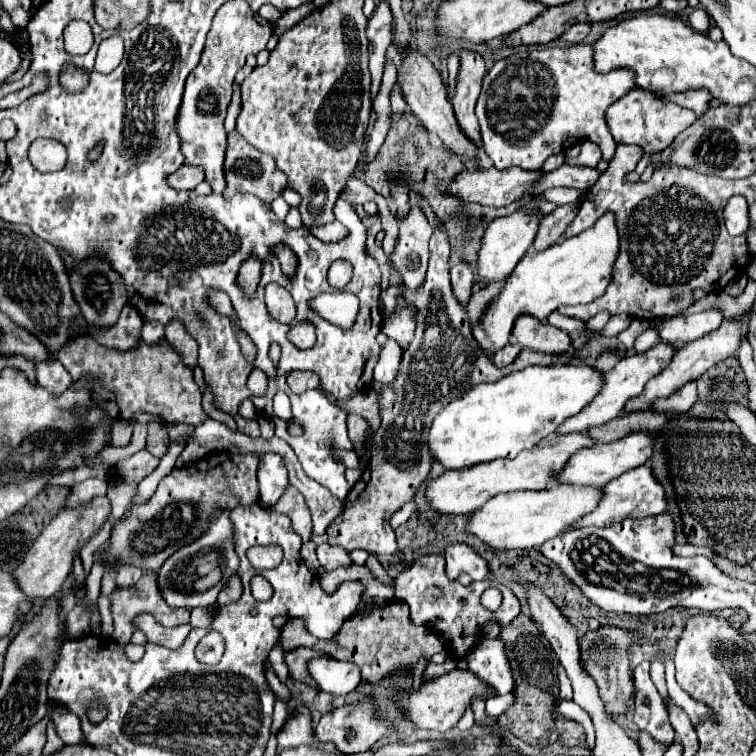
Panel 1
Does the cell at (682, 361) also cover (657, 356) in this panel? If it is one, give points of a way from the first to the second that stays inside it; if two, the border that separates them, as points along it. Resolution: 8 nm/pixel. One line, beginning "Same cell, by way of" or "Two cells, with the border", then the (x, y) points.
Two cells, with the border (623, 412), (628, 399), (641, 395), (646, 383), (649, 383), (650, 379), (658, 375), (663, 368), (666, 368), (667, 364), (670, 364), (676, 352)

